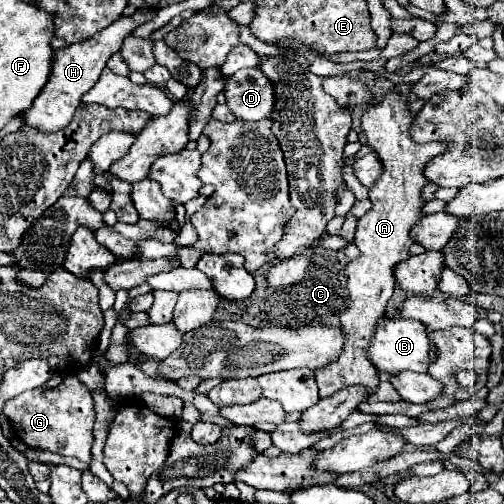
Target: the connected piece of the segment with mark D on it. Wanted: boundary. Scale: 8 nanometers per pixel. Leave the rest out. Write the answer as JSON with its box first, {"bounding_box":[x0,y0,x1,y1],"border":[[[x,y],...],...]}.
{"bounding_box":[225,67,275,121],"border":[[[259,67],[241,69],[235,75],[231,75],[225,83],[225,99],[227,99],[227,107],[231,109],[231,113],[241,121],[259,121],[259,119],[271,117],[273,103],[275,103],[271,81],[259,71]]]}

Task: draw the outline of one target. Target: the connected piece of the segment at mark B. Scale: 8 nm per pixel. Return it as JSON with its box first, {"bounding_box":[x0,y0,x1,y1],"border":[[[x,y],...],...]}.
{"bounding_box":[369,319,435,373],"border":[[[381,319],[377,325],[377,333],[369,347],[369,359],[381,373],[399,373],[399,371],[415,371],[415,373],[427,373],[427,367],[435,361],[435,345],[429,339],[427,329],[413,319]]]}

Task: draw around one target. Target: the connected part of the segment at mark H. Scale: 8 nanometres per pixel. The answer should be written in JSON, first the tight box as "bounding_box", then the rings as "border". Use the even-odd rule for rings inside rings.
{"bounding_box":[20,8,156,131],"border":[[[143,8],[137,10],[132,16],[121,17],[119,21],[111,23],[111,27],[105,27],[103,31],[99,31],[97,35],[93,35],[91,39],[85,39],[83,43],[73,43],[69,47],[57,49],[55,51],[55,59],[53,59],[53,69],[49,75],[49,81],[45,83],[45,87],[41,89],[41,93],[35,97],[35,103],[20,113],[23,118],[23,124],[29,127],[35,127],[39,131],[61,131],[63,127],[67,127],[67,123],[71,123],[75,109],[81,103],[81,97],[95,85],[95,81],[99,79],[107,59],[119,51],[123,39],[137,29],[139,25],[143,25],[151,20],[156,14],[154,8]]]}

